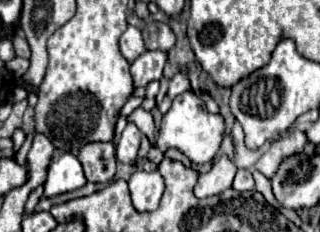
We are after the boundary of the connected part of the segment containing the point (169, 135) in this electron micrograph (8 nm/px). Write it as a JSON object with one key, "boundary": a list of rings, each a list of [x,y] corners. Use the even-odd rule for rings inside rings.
{"boundary":[[[192,90],[176,96],[172,100],[170,110],[162,116],[162,124],[156,136],[156,146],[166,152],[168,148],[178,148],[184,152],[194,164],[206,164],[210,162],[224,138],[224,118],[220,114],[210,114],[202,102],[200,96],[196,96]]]}

